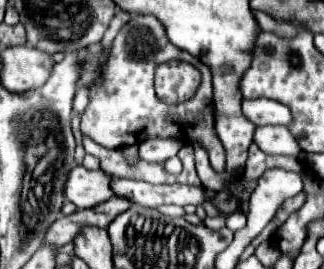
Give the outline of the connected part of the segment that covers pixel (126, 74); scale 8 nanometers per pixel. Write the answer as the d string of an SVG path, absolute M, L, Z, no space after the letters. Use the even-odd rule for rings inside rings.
M154 16L132 18L114 38L110 60L106 62L104 82L94 90L90 104L82 114L82 134L90 136L94 142L108 150L122 148L126 144L140 144L142 140L154 136L174 136L182 138L182 142L186 144L192 138L198 138L210 154L212 168L216 172L226 170L224 148L220 148L220 140L214 132L210 70L200 60L184 50L178 50L170 40L166 40L166 32ZM166 60L184 60L200 70L202 82L192 100L182 104L166 104L156 96L152 74L148 74L146 68L156 68L156 64L162 64Z

